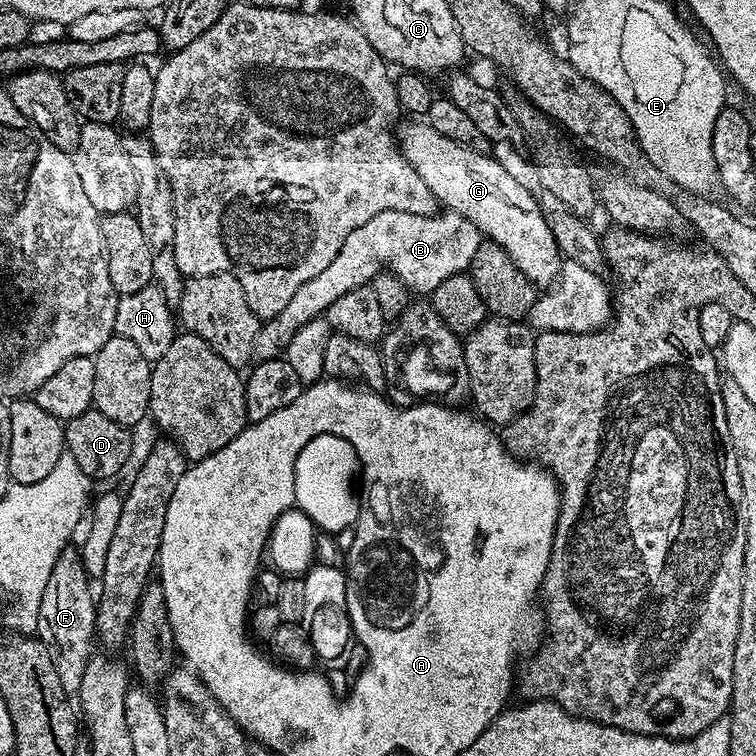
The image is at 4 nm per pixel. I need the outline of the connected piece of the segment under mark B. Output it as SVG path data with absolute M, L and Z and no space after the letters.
M444 210L434 216L405 212L374 214L374 218L358 226L358 230L342 242L342 250L338 250L338 255L330 261L326 270L322 270L322 274L314 274L314 278L300 287L298 294L290 298L289 304L277 316L261 323L258 338L252 344L253 357L257 361L277 359L302 325L323 317L331 304L342 298L342 294L371 285L372 279L382 271L382 266L393 272L413 293L431 294L438 282L450 278L450 274L471 269L474 250L478 250L481 239L474 222L456 212Z

